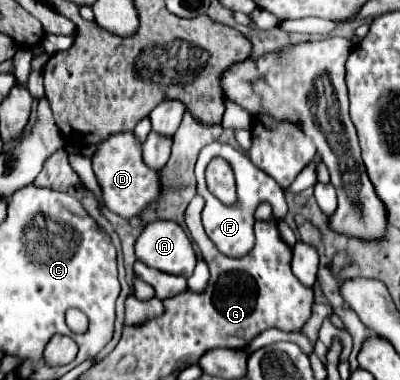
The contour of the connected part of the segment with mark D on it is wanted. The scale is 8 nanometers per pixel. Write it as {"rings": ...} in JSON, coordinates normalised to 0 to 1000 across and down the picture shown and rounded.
{"rings":[[[300,347],[245,379],[245,400],[230,416],[230,442],[240,458],[240,474],[255,495],[255,532],[270,553],[330,574],[345,568],[350,553],[375,542],[400,505],[400,463],[390,447],[375,447],[355,426],[355,384],[335,363],[330,347]]]}

